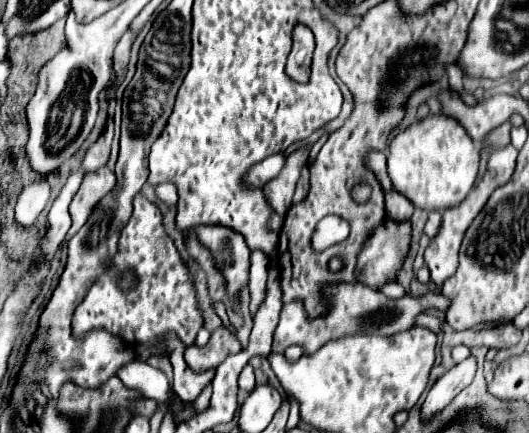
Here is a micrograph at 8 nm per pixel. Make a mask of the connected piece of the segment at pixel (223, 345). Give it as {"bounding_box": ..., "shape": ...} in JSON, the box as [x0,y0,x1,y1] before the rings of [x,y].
{"bounding_box":[185,329,241,371],"shape":[[[217,329],[205,347],[187,347],[185,361],[193,371],[205,371],[217,367],[219,363],[225,361],[227,355],[239,351],[241,351],[239,339],[227,329]]]}

